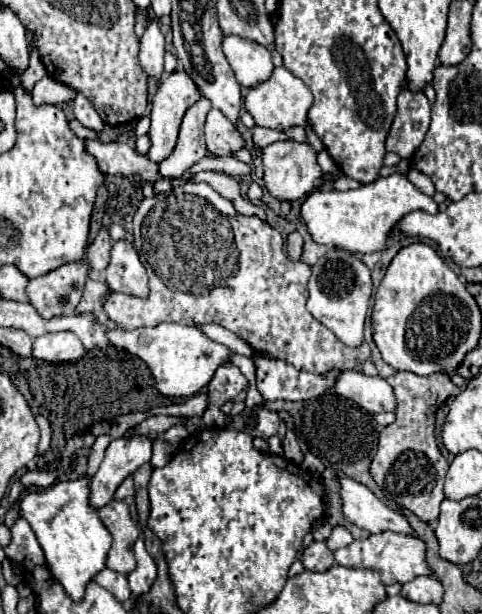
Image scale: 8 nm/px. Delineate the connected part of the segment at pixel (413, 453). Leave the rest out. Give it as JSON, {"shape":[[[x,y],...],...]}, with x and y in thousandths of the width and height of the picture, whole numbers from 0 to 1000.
{"shape":[[[820,607],[803,614],[803,624],[820,637],[824,666],[820,689],[803,692],[786,708],[782,741],[770,754],[770,774],[795,806],[824,822],[836,822],[861,836],[873,849],[898,852],[911,842],[911,822],[923,813],[919,783],[932,764],[927,748],[911,738],[902,718],[902,673],[907,666],[940,643],[952,643],[961,634],[932,621],[927,607],[898,607],[869,614],[861,607]]]}

